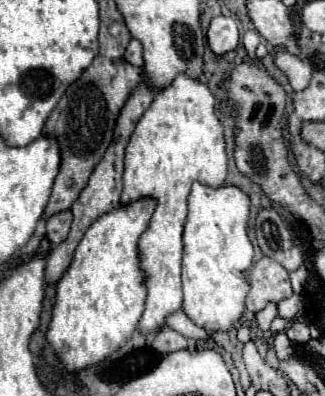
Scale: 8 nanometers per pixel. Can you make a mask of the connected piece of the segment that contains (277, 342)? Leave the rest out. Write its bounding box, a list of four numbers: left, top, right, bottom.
[273,333,293,359]

